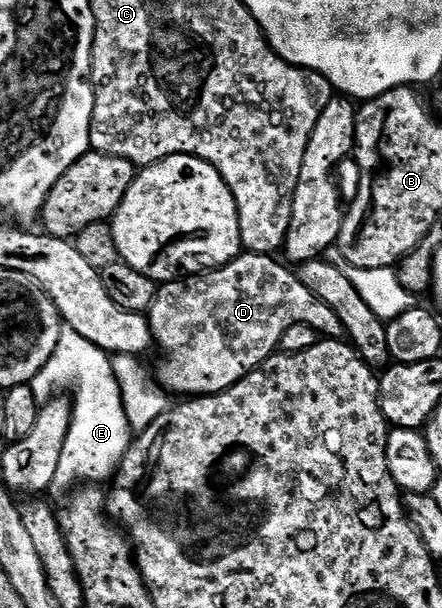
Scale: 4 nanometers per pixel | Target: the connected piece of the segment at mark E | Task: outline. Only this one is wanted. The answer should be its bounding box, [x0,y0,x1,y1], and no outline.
[30,325,134,496]

